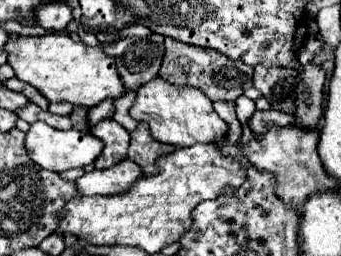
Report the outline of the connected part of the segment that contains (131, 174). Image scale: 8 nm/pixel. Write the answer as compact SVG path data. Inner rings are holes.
M121 161L109 169L93 169L75 181L81 195L117 195L123 193L135 179L141 177L141 169L131 161Z

